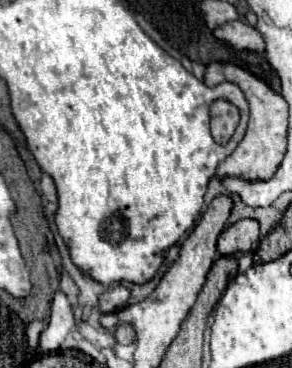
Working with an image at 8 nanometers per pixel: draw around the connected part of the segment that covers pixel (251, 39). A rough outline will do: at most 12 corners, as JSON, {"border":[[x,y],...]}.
{"border":[[242,20],[214,30],[238,50],[264,52],[266,40],[258,28]]}

